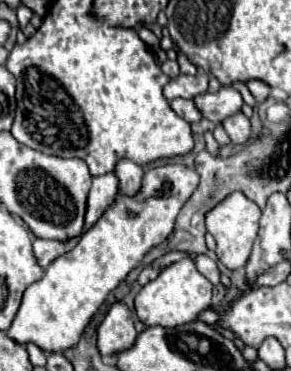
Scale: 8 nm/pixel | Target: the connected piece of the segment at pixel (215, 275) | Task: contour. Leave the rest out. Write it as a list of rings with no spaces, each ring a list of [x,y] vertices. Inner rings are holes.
[[[204,255],[196,257],[196,267],[198,267],[198,271],[200,271],[202,275],[206,275],[206,279],[210,279],[212,285],[216,285],[216,283],[220,281],[218,265],[216,265],[216,261],[212,261],[210,257],[204,257]]]

